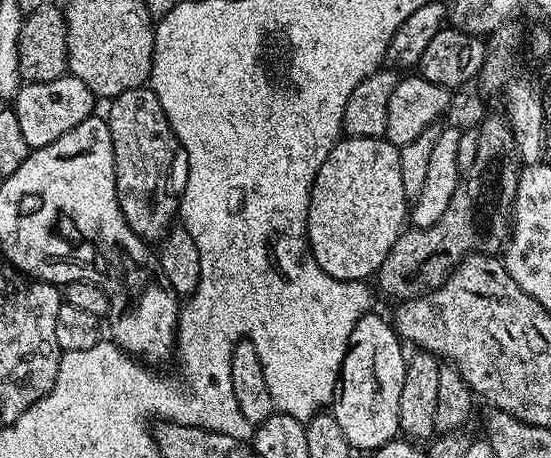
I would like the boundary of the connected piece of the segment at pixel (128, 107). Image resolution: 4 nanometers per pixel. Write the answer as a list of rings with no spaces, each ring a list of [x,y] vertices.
[[[149,87],[125,91],[114,97],[110,105],[111,110],[105,113],[105,120],[115,144],[115,190],[119,206],[127,226],[138,237],[143,238],[147,243],[155,240],[158,242],[172,228],[171,220],[176,220],[179,212],[180,190],[167,189],[167,180],[170,179],[171,168],[175,165],[175,153],[177,157],[175,132],[171,130],[171,124],[157,95]]]

